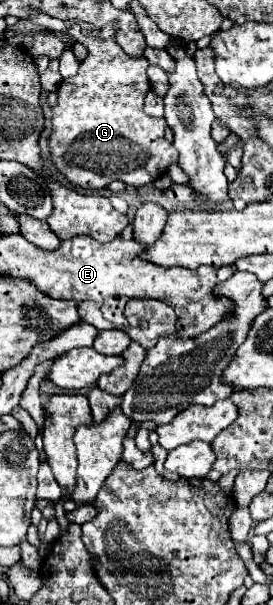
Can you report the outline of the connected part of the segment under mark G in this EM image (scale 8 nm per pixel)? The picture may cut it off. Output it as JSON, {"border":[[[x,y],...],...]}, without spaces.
{"border":[[[70,31],[78,43],[82,43],[88,49],[86,59],[80,63],[80,69],[74,77],[64,79],[58,89],[58,105],[52,107],[52,125],[54,131],[50,135],[50,147],[54,151],[54,165],[62,171],[62,175],[76,187],[82,189],[102,189],[110,185],[112,181],[120,179],[126,185],[146,185],[156,181],[160,175],[166,173],[166,169],[178,161],[178,153],[164,139],[166,121],[164,117],[148,117],[144,113],[144,97],[150,89],[148,83],[148,61],[144,57],[128,57],[120,45],[116,45],[116,39],[100,39],[94,35],[82,35]]]}

